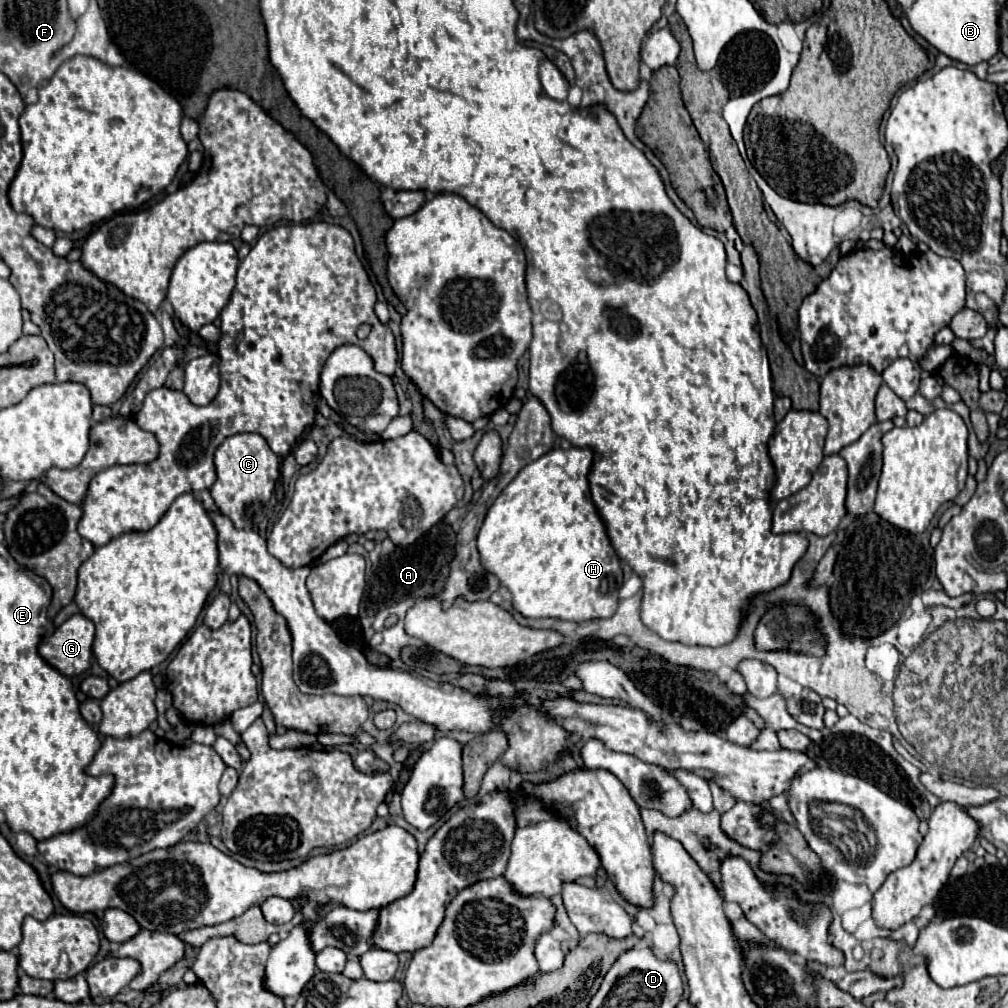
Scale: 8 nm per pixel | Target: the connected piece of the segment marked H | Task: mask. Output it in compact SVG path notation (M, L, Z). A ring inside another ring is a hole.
M592 447L552 449L540 459L528 463L512 483L498 495L478 533L478 551L486 571L498 575L510 589L514 609L524 617L556 617L566 621L588 621L612 617L622 587L620 559L606 533L606 525L592 503L588 475L594 463Z

